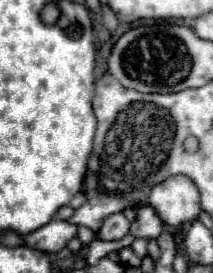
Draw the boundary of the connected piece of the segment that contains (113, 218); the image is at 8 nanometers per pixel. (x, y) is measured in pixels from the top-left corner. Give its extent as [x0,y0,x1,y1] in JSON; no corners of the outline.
[97,213,129,241]

